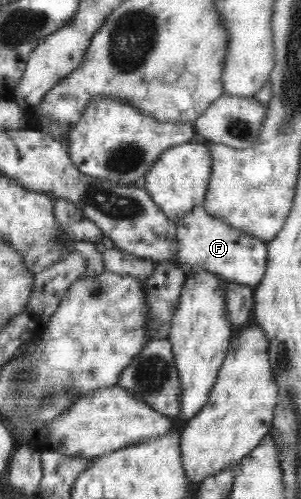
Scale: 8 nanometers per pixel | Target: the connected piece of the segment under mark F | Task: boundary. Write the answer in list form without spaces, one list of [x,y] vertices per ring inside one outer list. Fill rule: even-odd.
[[[202,204],[192,208],[190,214],[186,214],[178,224],[176,224],[176,241],[178,241],[178,262],[186,264],[190,270],[200,272],[207,270],[219,274],[225,280],[244,286],[256,286],[265,275],[267,267],[267,248],[266,241],[258,240],[255,236],[244,234],[237,228],[231,228],[223,220],[215,216],[209,216]]]

